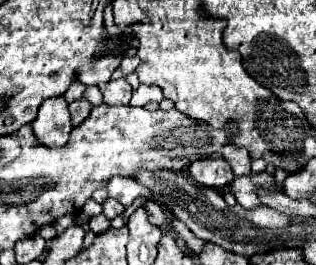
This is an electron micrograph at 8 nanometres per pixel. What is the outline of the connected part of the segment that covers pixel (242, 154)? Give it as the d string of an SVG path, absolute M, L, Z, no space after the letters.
M225 144L219 154L211 154L209 158L217 158L217 156L225 158L225 160L231 164L235 176L251 174L251 158L249 158L249 152L247 152L245 148L237 148L237 146Z

